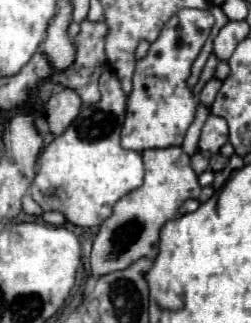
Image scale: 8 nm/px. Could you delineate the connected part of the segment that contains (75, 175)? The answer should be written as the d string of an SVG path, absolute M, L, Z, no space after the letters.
M105 68L99 80L101 100L85 106L77 120L45 146L39 158L39 172L29 188L31 198L43 210L61 212L67 222L93 228L101 226L111 216L113 204L143 184L143 162L139 152L123 150L119 144L119 132L125 120L125 94L111 68Z

